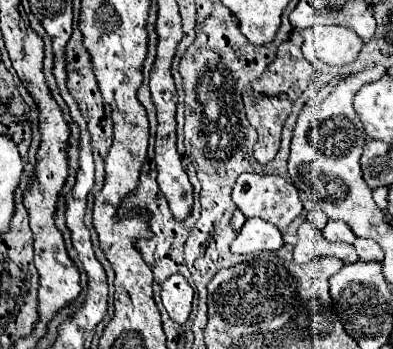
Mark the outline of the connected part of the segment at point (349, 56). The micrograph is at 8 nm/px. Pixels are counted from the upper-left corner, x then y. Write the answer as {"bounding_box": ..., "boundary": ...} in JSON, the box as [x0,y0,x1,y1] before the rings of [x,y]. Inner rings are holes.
{"bounding_box":[302,25,364,65],"boundary":[[[340,25],[308,27],[302,31],[302,37],[304,37],[302,49],[306,59],[308,61],[320,59],[330,65],[352,63],[358,57],[364,43],[352,29]]]}

